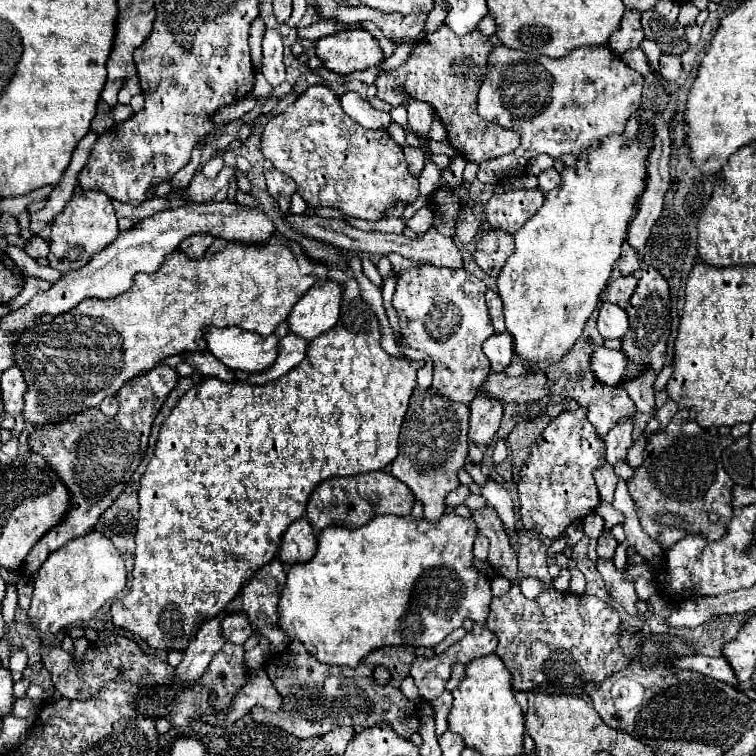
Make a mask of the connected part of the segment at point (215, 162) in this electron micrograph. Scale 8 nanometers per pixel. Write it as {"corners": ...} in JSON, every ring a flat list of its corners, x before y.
{"corners":[[217,152,205,166,203,166,203,170,201,170,201,174,205,176,205,178,209,178,209,180,213,180,219,172,221,172,221,168,223,168,223,152]]}

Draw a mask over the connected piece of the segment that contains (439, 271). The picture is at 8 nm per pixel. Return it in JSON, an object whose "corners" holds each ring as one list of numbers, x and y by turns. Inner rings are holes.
{"corners":[[419,264,419,266,407,268,399,276,397,290,393,294,393,308,399,314,401,340,459,340,459,348,455,344,445,342,445,344,433,344,427,350,429,350,429,356,433,358,433,390,443,392,443,396,447,396,449,400,463,402,463,404,471,404,479,386,491,372,489,360,481,350,481,344,495,334,489,312,487,312,487,304,485,304,485,290,487,288,483,280,479,280,477,276,473,276,463,268,451,270,451,268,431,266,431,264]]}

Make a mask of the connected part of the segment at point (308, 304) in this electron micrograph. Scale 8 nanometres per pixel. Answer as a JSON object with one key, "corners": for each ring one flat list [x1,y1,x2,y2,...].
{"corners":[[319,280,319,284,315,284,291,310,289,330,305,340,313,340,331,330,339,318,343,292,343,284,335,280]]}

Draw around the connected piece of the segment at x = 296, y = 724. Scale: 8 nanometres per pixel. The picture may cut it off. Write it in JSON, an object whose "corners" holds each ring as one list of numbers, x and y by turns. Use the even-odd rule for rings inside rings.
{"corners":[[293,640,281,654,267,660,267,676,273,686,277,686,279,696,283,698,281,710,271,712,263,706,251,708,251,718,259,724,277,726,295,738,313,738,323,736,339,726,353,728,371,728,379,722,391,724,397,736,409,740,419,728,417,706,411,700,405,700,401,692,401,680,409,674,411,660,415,658,415,650,411,646,385,646,369,654,357,668,349,666,325,666,317,662,305,648,299,648,299,642],[375,666,387,666,393,670,391,686,377,686,373,680]]}

